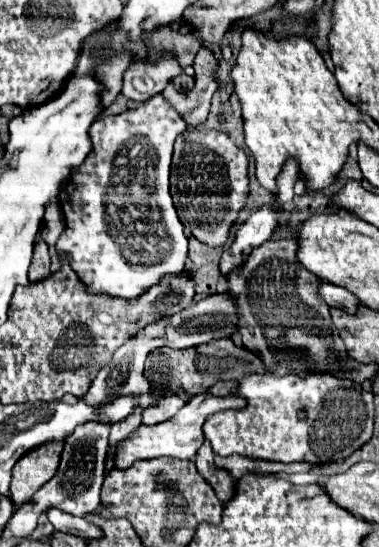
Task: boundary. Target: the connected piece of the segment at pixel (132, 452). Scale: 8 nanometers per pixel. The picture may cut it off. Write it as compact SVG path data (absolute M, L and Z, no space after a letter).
M208 390L192 396L186 406L170 420L154 424L154 426L140 426L136 432L132 432L130 440L126 440L124 444L120 444L120 452L116 454L116 468L128 468L132 466L136 460L150 460L150 458L160 458L160 456L176 456L176 458L190 458L194 460L198 448L204 442L204 434L202 434L202 426L206 422L206 418L210 414L216 414L220 410L240 410L246 406L246 400L238 394L230 394L230 396L214 396Z

